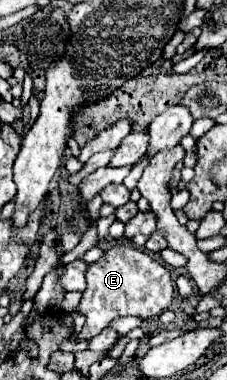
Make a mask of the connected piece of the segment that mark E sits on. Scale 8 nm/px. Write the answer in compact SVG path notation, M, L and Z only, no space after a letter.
M112 246L104 252L104 256L90 264L86 270L86 290L82 292L82 300L76 308L86 322L76 340L90 340L102 332L112 320L122 316L138 316L152 318L168 310L174 296L174 282L170 278L170 270L156 262L146 252L132 246Z

